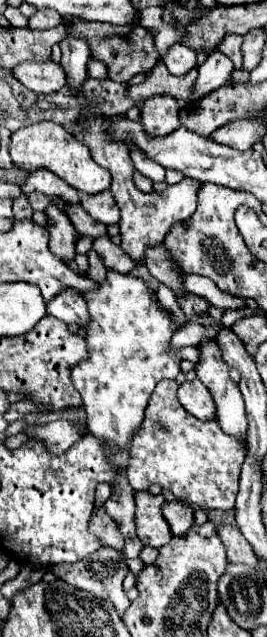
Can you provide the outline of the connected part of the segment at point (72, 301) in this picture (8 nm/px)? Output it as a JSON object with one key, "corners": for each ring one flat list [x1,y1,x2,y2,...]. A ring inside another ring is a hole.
{"corners":[[65,289,63,293,57,293,47,303,47,313,57,319,63,319,67,325,77,323,79,327,85,327,89,321,85,299,77,289]]}

